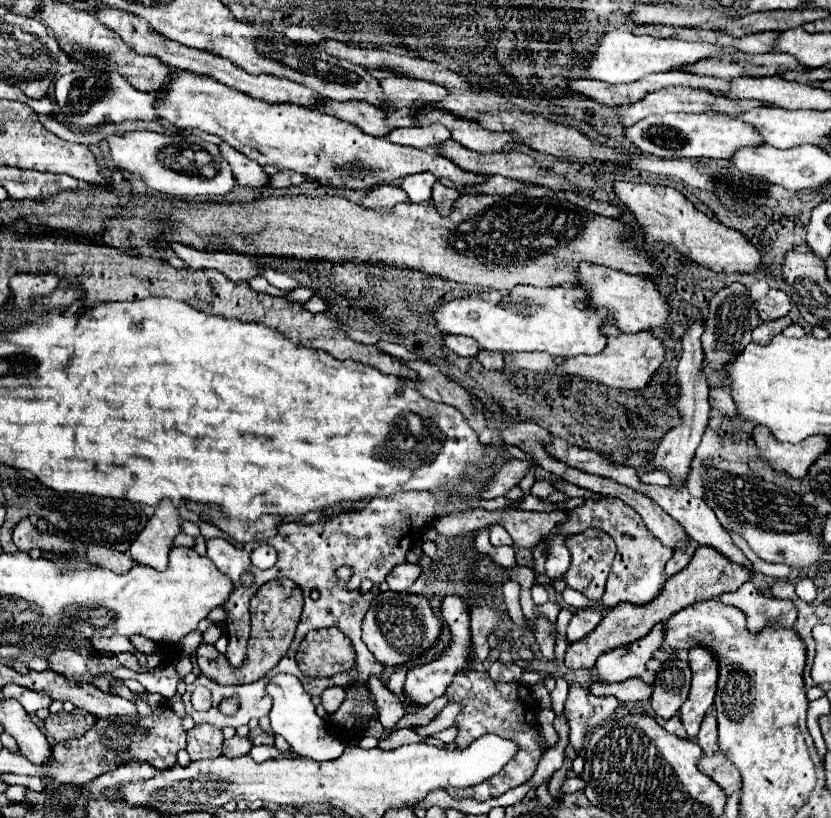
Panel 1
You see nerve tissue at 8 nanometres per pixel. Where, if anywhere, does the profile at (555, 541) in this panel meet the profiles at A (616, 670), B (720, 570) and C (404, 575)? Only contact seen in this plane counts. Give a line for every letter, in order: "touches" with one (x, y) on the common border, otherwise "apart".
A: apart
B: touches (639, 604)
C: apart

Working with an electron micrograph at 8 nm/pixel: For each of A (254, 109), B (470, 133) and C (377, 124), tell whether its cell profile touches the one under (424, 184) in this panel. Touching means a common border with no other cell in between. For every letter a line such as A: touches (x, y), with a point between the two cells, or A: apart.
A: touches (422, 172)
B: apart
C: apart

